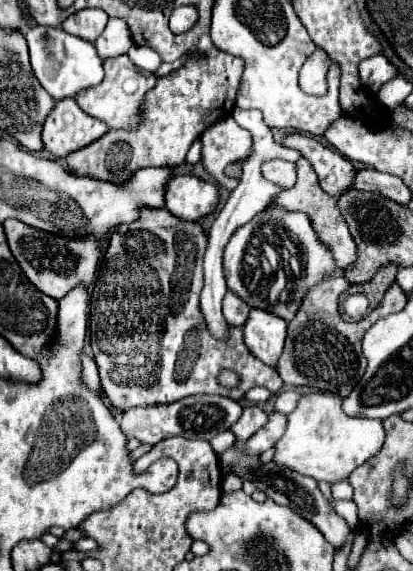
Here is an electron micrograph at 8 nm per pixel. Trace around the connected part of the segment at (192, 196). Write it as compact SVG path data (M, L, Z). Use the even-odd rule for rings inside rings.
M192 173L186 175L172 175L164 185L164 201L166 209L180 219L198 221L200 217L214 211L218 203L218 189L216 185L198 179Z

